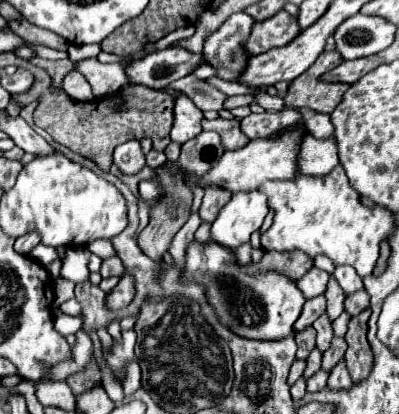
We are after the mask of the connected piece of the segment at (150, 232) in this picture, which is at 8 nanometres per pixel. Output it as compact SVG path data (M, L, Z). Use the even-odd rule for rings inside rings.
M165 162L163 166L155 168L157 172L157 180L163 186L163 194L161 198L151 206L151 214L149 214L149 224L143 228L143 232L137 236L137 244L139 248L153 260L161 260L161 256L169 250L169 244L173 240L173 236L179 232L179 228L189 220L191 214L191 202L193 202L193 192L189 188L189 184L183 180L183 174L179 172L179 166L173 162Z

